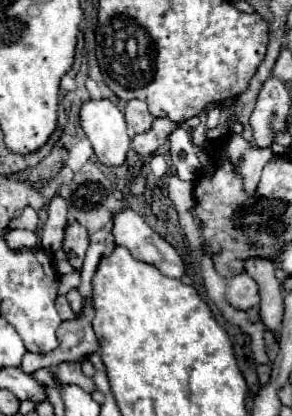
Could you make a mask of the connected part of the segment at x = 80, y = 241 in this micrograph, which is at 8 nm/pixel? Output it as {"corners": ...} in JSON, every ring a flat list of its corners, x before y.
{"corners":[[68,223,66,227,66,239,62,249,68,253,68,259,74,269,82,269,84,253,88,249,88,231,80,223]]}

